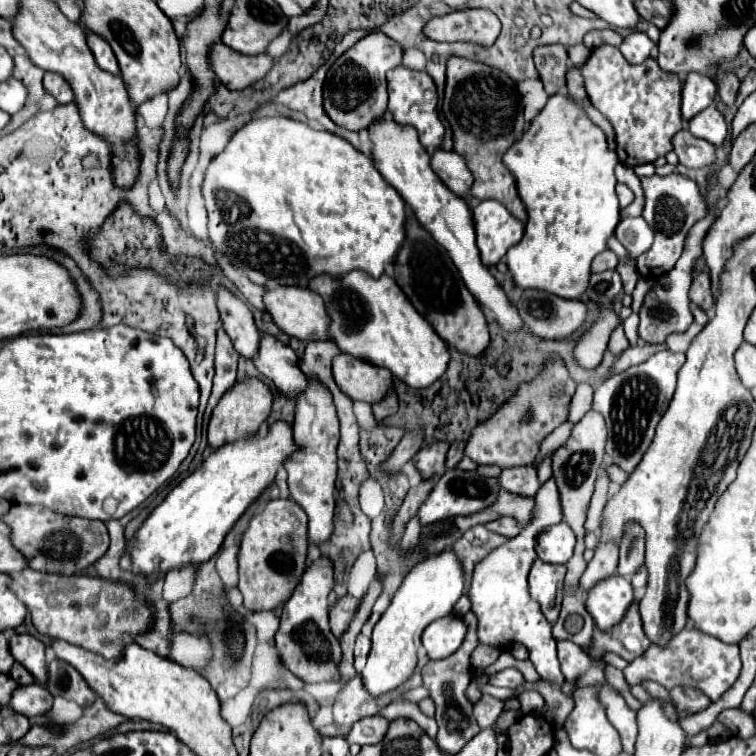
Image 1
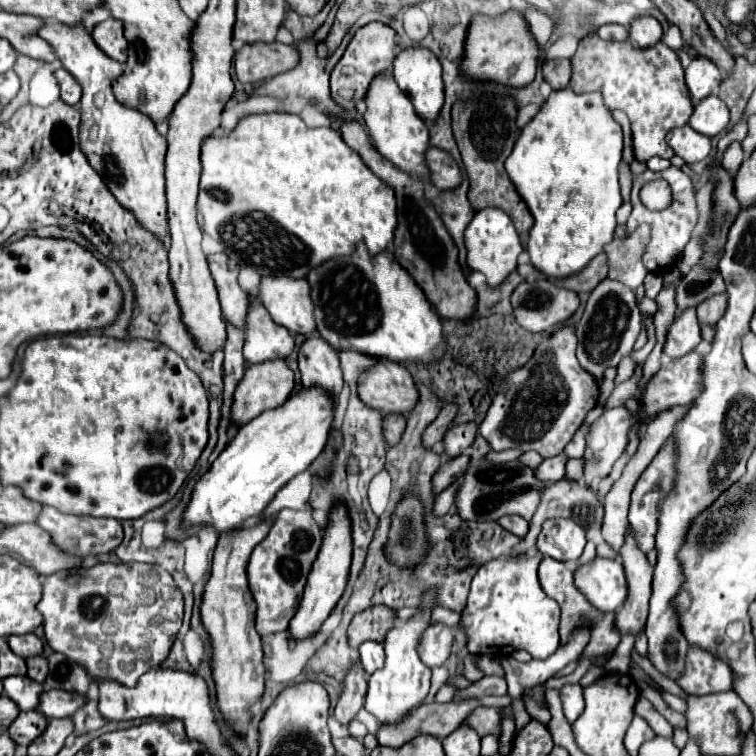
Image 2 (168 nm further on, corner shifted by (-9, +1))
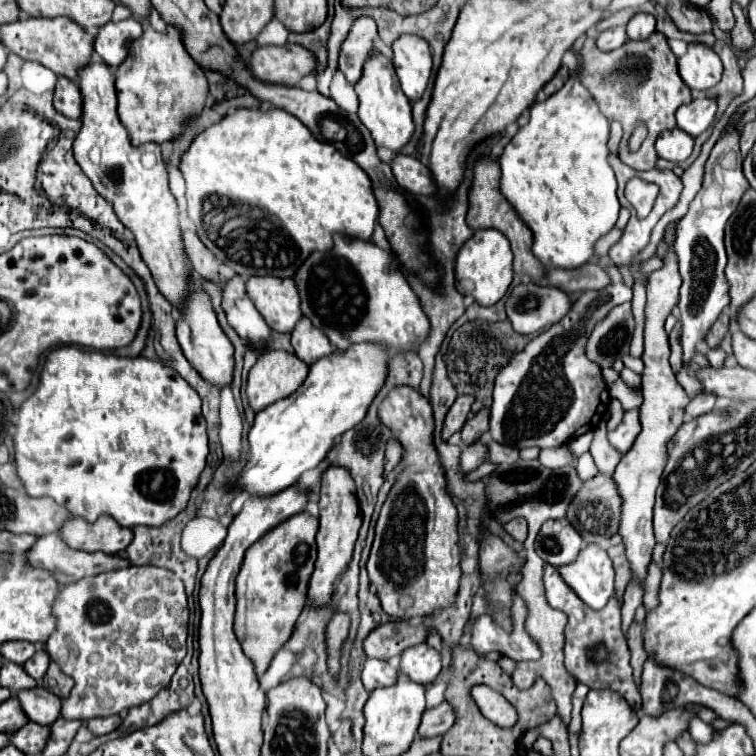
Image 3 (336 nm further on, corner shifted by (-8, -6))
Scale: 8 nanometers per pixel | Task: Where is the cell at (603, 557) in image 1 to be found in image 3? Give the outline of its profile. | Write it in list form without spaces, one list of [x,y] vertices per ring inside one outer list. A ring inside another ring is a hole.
[[[697,395],[689,401],[689,405],[685,407],[685,417],[687,419],[695,419],[699,415],[705,415],[709,411],[715,409],[715,397],[709,395]]]

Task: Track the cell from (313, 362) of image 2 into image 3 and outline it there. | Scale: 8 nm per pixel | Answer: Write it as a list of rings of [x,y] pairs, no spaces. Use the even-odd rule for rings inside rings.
[[[303,317],[297,323],[297,329],[291,333],[291,345],[295,355],[307,365],[313,365],[321,357],[329,357],[333,353],[329,339],[307,317]]]

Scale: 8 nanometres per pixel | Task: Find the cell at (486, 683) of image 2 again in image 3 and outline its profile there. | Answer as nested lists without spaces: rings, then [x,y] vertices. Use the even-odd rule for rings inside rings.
[[[443,701],[441,705],[437,705],[433,709],[427,709],[423,713],[423,719],[421,719],[421,725],[419,725],[419,735],[421,737],[443,735],[443,733],[447,733],[453,727],[455,717],[457,717],[455,709],[447,701]]]

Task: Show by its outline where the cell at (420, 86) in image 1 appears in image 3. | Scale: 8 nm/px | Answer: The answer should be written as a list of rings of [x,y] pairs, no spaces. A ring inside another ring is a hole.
[[[401,35],[393,43],[393,65],[407,99],[419,101],[433,69],[429,45],[415,35]]]

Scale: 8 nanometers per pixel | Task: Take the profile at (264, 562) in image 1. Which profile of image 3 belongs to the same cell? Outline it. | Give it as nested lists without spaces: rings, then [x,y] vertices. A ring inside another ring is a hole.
[[[303,511],[271,529],[269,535],[257,541],[257,545],[251,545],[249,553],[245,553],[237,575],[235,635],[245,655],[255,663],[257,675],[265,673],[273,655],[287,643],[295,621],[305,607],[307,585],[317,557],[317,529],[319,521]]]

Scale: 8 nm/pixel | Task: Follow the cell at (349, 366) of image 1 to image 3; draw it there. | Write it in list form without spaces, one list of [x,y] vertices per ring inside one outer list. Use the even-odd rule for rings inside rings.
[[[399,385],[381,401],[377,415],[405,447],[405,473],[397,477],[383,503],[367,571],[385,613],[409,621],[451,605],[455,599],[461,579],[457,509],[447,495],[445,475],[431,439],[433,411],[429,399],[413,387]]]

